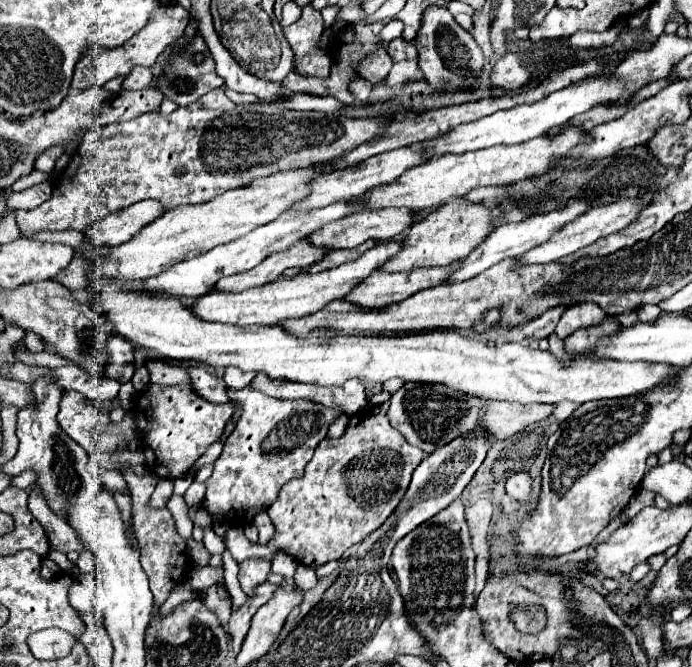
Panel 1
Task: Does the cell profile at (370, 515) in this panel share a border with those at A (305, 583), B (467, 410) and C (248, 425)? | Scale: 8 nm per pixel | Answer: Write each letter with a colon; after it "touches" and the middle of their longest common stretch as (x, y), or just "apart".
A: touches (307, 566)
B: touches (402, 434)
C: touches (297, 476)

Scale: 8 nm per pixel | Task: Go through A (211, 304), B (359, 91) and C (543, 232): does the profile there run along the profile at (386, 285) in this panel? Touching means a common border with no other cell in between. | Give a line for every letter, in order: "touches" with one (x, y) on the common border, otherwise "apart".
A: touches (360, 282)
B: apart
C: touches (451, 274)

